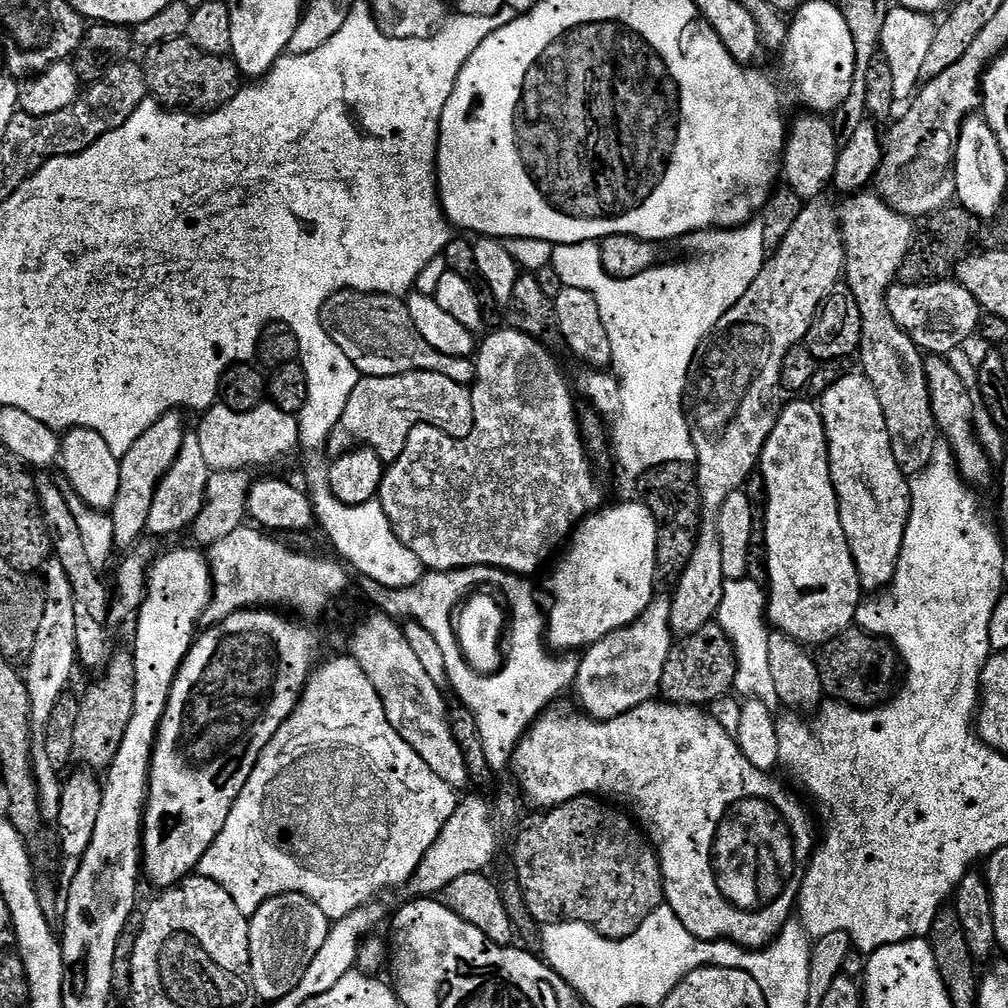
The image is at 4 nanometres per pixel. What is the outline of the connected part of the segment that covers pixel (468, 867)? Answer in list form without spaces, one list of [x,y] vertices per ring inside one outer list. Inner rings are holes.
[[[468,796],[459,801],[450,814],[450,822],[442,826],[442,834],[426,850],[426,858],[418,866],[418,870],[408,881],[407,891],[412,891],[411,895],[416,898],[432,898],[443,893],[454,878],[459,878],[461,874],[474,874],[484,872],[487,864],[496,856],[496,851],[500,848],[500,836],[496,833],[496,824],[492,821],[492,808],[480,796]]]

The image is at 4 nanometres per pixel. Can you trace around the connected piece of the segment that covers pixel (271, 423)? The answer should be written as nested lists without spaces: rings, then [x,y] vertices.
[[[271,402],[259,404],[249,412],[235,412],[217,403],[199,417],[198,435],[202,454],[212,470],[253,470],[259,464],[272,464],[291,454],[300,444],[300,422],[296,416],[278,410]]]

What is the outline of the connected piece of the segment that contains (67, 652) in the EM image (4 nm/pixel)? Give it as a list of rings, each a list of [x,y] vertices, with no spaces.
[[[55,562],[46,568],[46,611],[42,614],[42,623],[38,625],[38,642],[34,642],[34,650],[26,657],[28,669],[23,669],[22,679],[26,690],[30,694],[30,714],[32,715],[32,769],[36,775],[36,789],[40,795],[40,815],[45,821],[55,822],[58,818],[58,806],[62,798],[62,776],[50,766],[50,758],[46,754],[44,745],[44,731],[50,722],[50,714],[54,714],[54,706],[58,706],[58,698],[62,698],[69,691],[68,683],[72,680],[72,671],[78,668],[76,655],[76,635],[74,634],[74,590],[70,590],[70,578],[66,578],[66,570]]]

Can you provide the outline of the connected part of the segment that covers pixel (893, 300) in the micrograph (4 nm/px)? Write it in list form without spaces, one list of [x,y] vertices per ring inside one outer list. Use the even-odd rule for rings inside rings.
[[[948,278],[938,280],[934,284],[893,283],[892,287],[888,289],[887,301],[894,322],[898,322],[898,326],[920,347],[921,352],[934,356],[947,357],[949,354],[963,349],[964,343],[971,336],[977,335],[982,319],[980,303],[972,297],[970,290],[966,290],[959,282],[953,282]]]

